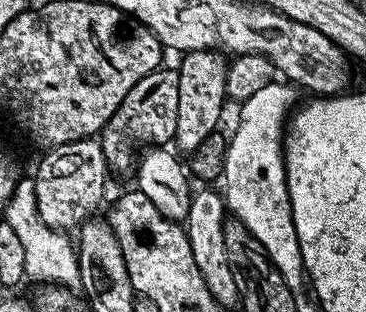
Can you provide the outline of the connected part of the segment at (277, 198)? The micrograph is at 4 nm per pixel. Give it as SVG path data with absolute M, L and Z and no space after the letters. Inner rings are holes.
M281 82L264 85L264 89L252 93L252 97L241 104L238 128L235 129L234 136L231 134L228 139L222 186L224 185L224 198L229 214L239 219L248 233L252 233L252 237L260 241L270 263L284 277L286 284L298 293L301 292L302 283L304 287L304 272L300 241L296 237L296 225L292 221L284 162L284 128L288 123L295 88Z

